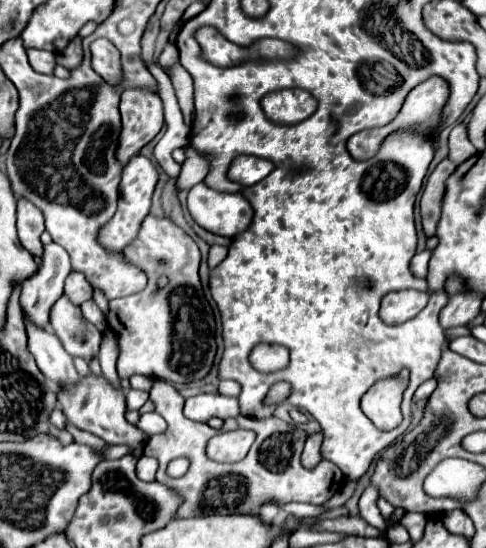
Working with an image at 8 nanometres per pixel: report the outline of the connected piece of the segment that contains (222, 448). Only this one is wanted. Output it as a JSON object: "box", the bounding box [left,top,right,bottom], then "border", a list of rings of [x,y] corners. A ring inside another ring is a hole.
{"box":[207,429,255,463],"border":[[[237,429],[237,431],[223,431],[219,433],[219,437],[213,437],[207,445],[207,455],[213,461],[221,461],[221,463],[235,463],[241,461],[249,447],[255,441],[255,433],[253,431],[245,431],[245,429]]]}

